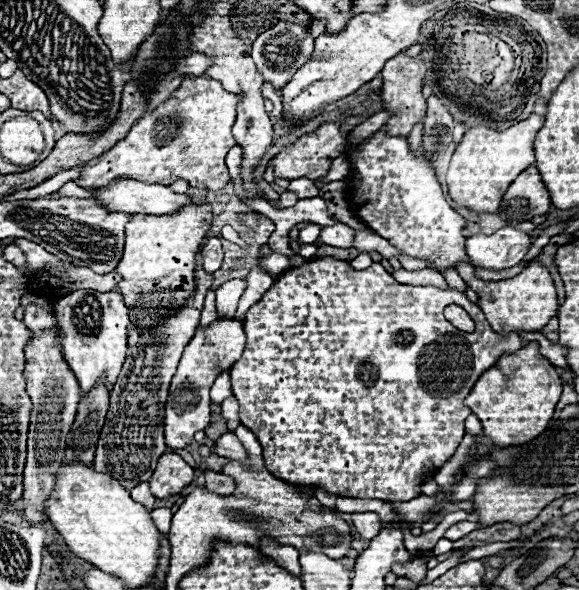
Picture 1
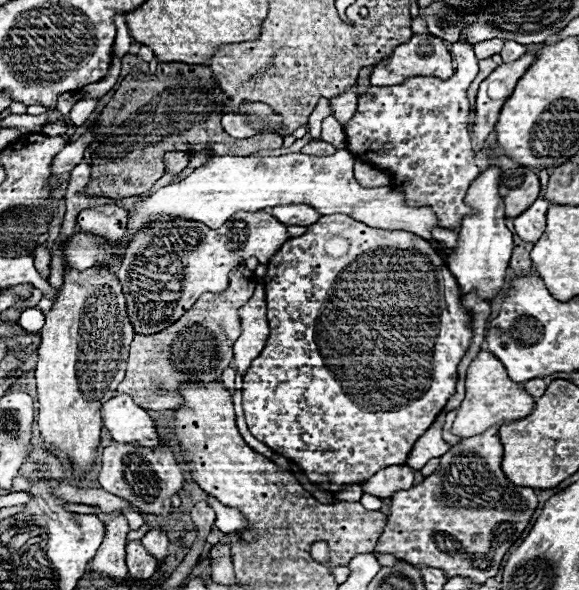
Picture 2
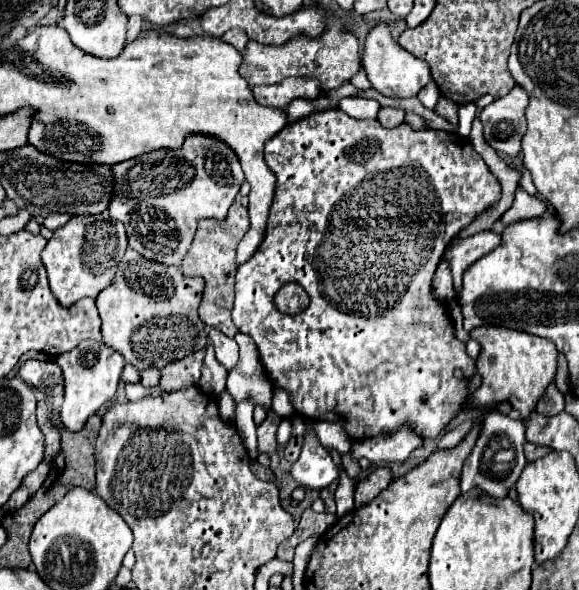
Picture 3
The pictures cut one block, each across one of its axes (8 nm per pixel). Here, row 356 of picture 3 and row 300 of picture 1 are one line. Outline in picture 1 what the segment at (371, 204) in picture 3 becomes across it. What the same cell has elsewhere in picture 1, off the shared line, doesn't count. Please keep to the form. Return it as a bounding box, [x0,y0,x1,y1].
[230,258,524,502]

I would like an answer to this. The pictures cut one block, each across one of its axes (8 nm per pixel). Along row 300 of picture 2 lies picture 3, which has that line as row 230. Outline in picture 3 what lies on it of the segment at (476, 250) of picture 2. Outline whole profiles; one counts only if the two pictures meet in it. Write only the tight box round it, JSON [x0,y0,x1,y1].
[448,230,500,294]

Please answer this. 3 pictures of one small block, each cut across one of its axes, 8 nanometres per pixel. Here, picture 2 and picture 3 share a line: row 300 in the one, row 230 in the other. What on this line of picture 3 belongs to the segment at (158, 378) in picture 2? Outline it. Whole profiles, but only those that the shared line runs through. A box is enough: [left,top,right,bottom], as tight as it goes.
[182,202,250,338]

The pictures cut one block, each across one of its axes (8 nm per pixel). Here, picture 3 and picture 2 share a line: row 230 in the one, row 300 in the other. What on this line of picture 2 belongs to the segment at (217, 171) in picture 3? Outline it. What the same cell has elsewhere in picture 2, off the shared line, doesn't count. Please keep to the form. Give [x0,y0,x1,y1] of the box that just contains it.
[118,212,288,334]

